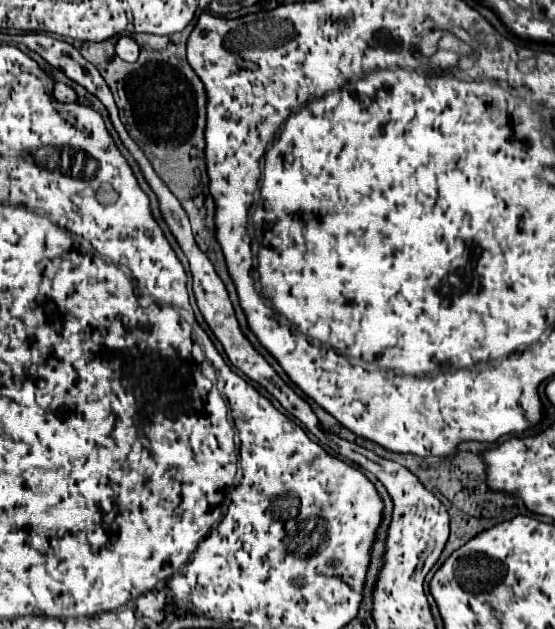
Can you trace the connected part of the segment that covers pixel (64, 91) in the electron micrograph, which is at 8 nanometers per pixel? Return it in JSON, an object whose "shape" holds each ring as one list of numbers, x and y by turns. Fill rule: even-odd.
{"shape":[[56,83,54,85,54,97,58,101,62,101,62,103,74,103,76,101,76,93,68,85,64,85,64,83]]}

